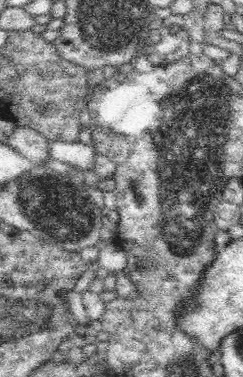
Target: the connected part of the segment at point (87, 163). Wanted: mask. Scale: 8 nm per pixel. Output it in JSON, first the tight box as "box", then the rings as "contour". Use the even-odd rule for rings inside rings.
{"box":[48,141,97,171],"contour":[[[48,141],[49,156],[61,163],[74,165],[81,171],[92,170],[96,163],[97,151],[91,145],[79,141]]]}

